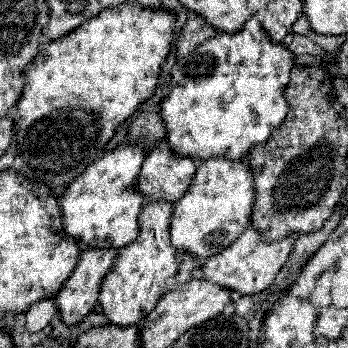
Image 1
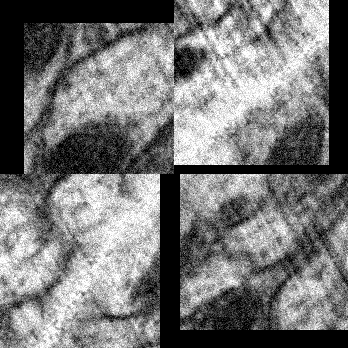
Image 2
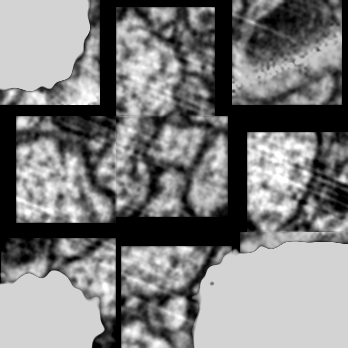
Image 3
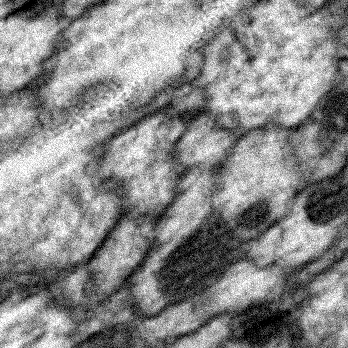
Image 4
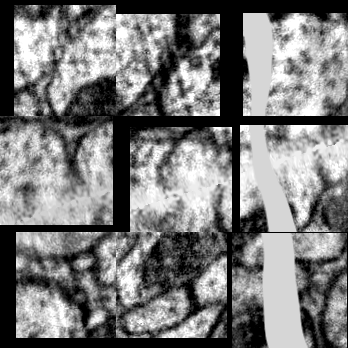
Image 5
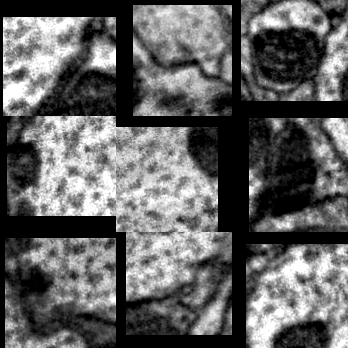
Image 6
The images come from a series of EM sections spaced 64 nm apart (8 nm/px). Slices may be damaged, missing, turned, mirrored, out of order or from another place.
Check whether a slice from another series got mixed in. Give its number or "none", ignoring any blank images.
6

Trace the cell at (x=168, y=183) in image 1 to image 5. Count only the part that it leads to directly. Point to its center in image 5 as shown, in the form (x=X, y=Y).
(x=195, y=166)

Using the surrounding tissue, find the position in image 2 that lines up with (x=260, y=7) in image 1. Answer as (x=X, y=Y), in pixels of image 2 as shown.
(x=235, y=4)

